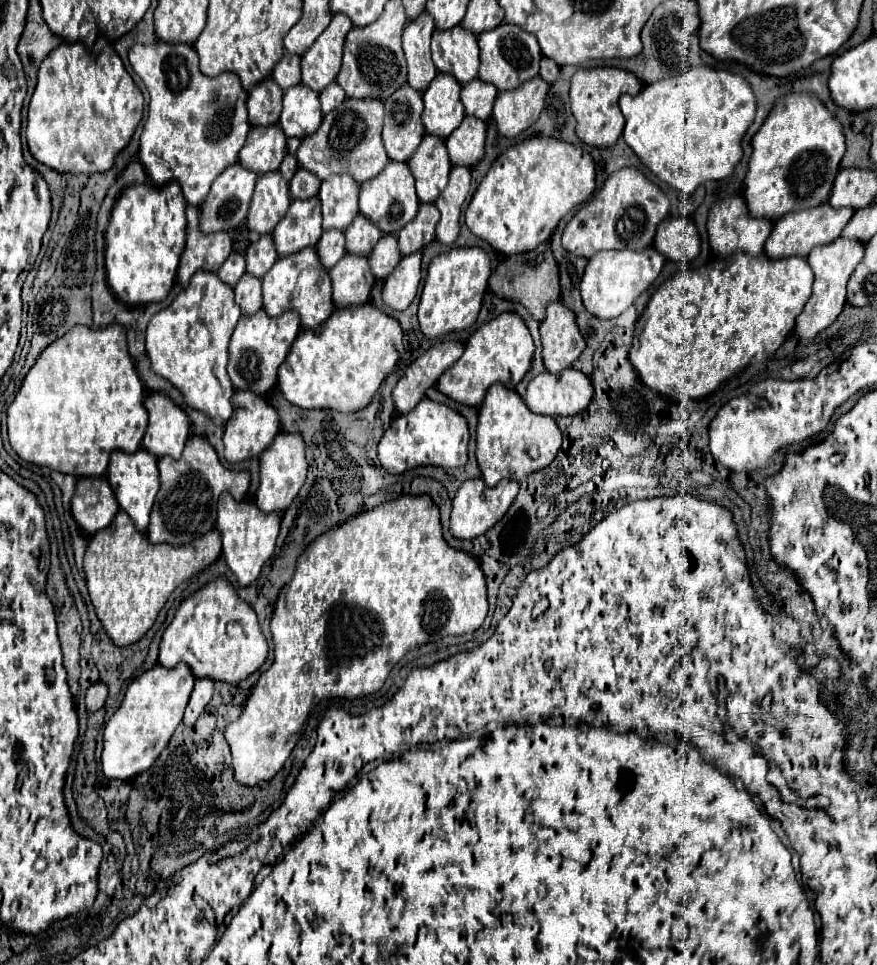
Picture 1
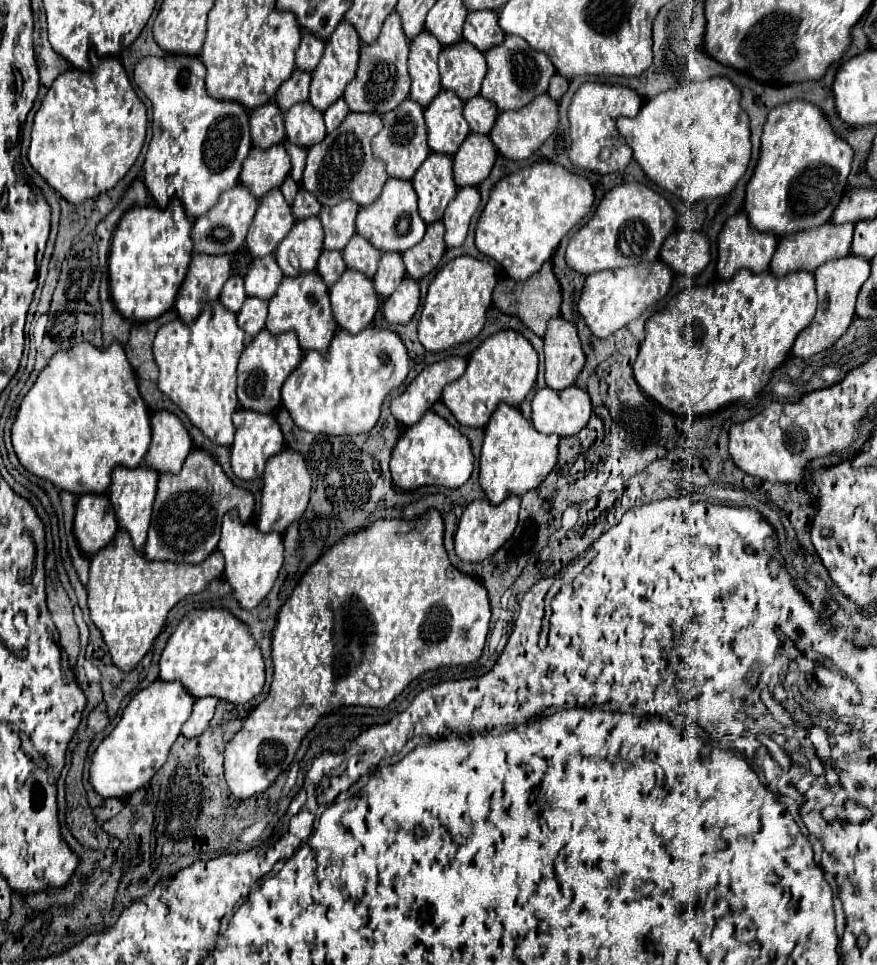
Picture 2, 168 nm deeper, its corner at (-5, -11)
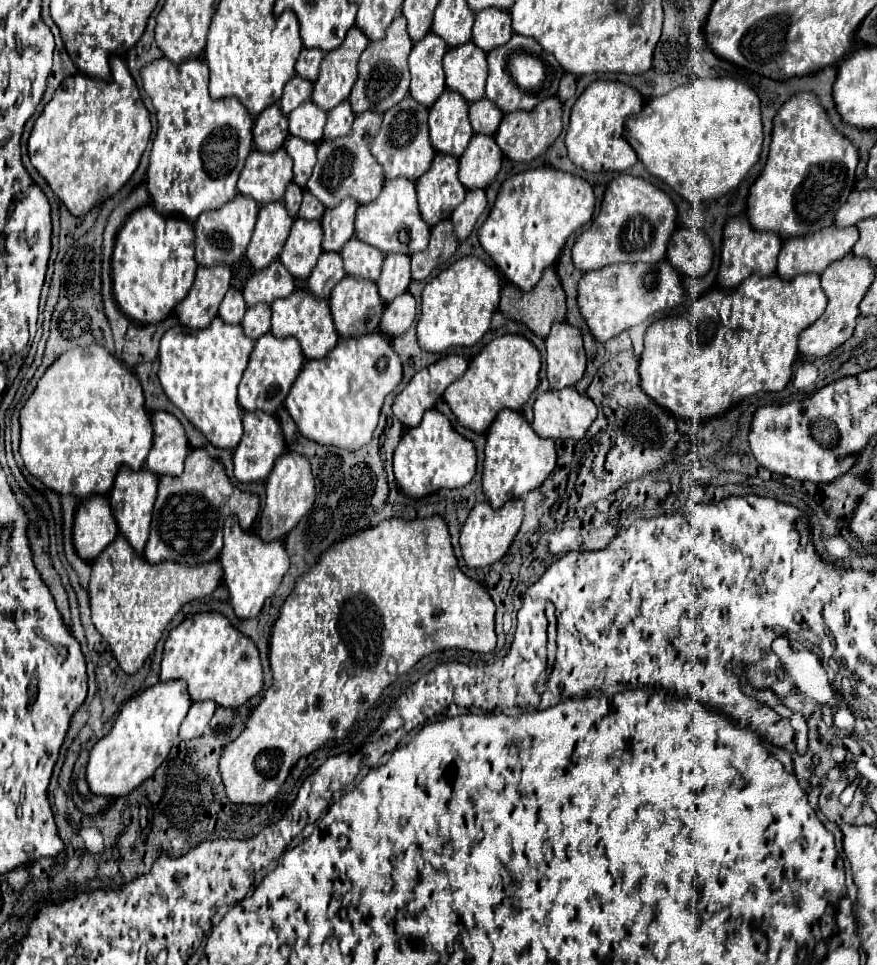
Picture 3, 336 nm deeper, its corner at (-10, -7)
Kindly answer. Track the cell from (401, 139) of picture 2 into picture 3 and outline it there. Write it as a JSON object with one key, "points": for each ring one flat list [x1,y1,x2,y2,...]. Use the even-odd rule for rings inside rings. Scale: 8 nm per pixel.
{"points":[[411,96,403,98,403,102,395,104,391,110,383,114,383,124,381,124,379,134,373,138,371,152,375,154,377,162,383,166,387,180,403,176,415,182,431,168,435,150,429,142,427,116,429,116,429,110,423,104,415,102]]}

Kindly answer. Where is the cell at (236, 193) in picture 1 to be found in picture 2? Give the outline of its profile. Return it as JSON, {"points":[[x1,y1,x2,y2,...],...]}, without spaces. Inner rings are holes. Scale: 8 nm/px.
{"points":[[238,182,230,190,222,192,218,202,194,222,194,228,192,228,194,252,204,252,204,254,232,254,232,252,236,252,246,240,246,232,254,218,256,208,258,208,258,200,242,182]]}

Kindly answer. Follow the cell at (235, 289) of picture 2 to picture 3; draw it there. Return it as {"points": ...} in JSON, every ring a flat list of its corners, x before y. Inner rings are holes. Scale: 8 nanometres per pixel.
{"points":[[229,288,229,292,225,294,225,298,221,302,219,318,223,318,223,322,227,322,227,324,241,324,245,310,247,310,247,304,243,302,243,294,235,288]]}

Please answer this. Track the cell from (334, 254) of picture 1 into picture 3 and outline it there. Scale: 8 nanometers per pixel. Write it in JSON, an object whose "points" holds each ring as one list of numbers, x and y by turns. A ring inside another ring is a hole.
{"points":[[323,252,317,260,317,266,311,270,311,276,307,278,305,286,315,298,327,300,331,296,331,290,343,276,345,270,341,256,337,252]]}

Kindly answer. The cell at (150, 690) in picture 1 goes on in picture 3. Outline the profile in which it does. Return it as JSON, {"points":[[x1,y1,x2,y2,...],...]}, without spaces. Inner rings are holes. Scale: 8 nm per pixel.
{"points":[[183,680,159,682,135,698,131,698,119,712,115,726,107,736,95,742,89,754,85,778,89,790,97,796,119,798,127,796,141,782,151,778,151,774,159,768,177,740,179,726,191,706,191,698,187,694,187,684]]}

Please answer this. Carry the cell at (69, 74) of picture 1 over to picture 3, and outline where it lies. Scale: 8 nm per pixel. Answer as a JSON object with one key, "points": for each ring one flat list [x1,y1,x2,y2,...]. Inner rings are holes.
{"points":[[111,58,111,82,99,78,87,78,85,74,75,74,63,80,57,88,53,100,45,106,43,114,35,120,29,136,29,158,37,172,47,180,55,196,67,206,73,216,87,214,95,204,105,202,117,194,123,184,133,176,139,166,141,154,145,152,151,138,151,116,145,108,141,94,131,78,125,62,121,58]]}

